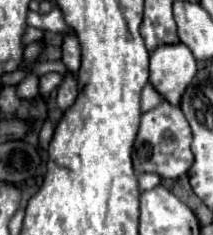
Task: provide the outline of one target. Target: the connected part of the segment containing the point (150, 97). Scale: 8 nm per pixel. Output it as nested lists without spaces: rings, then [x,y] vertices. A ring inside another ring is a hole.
[[[147,83],[145,89],[143,89],[143,93],[141,93],[141,109],[143,109],[143,111],[153,109],[155,105],[159,105],[159,101],[163,101],[161,93],[159,93],[151,83]]]

